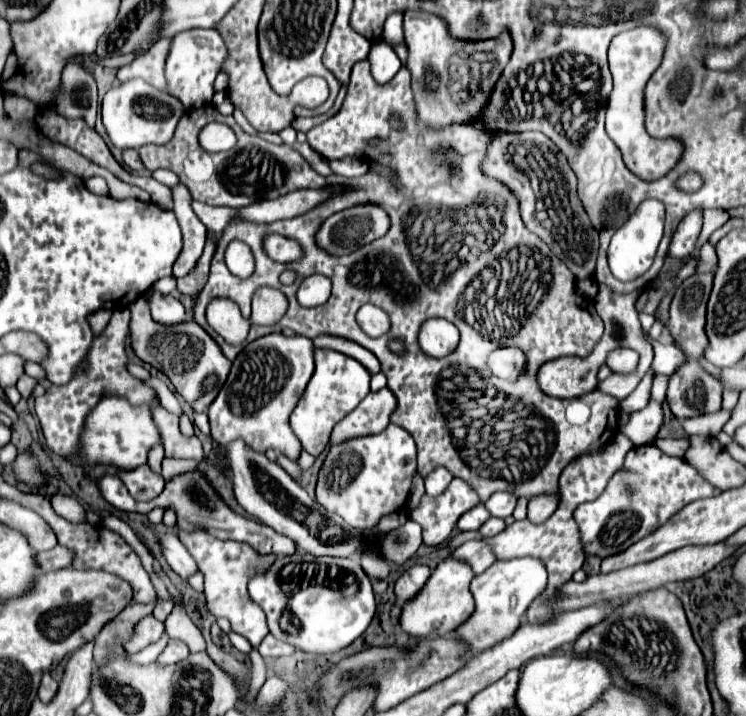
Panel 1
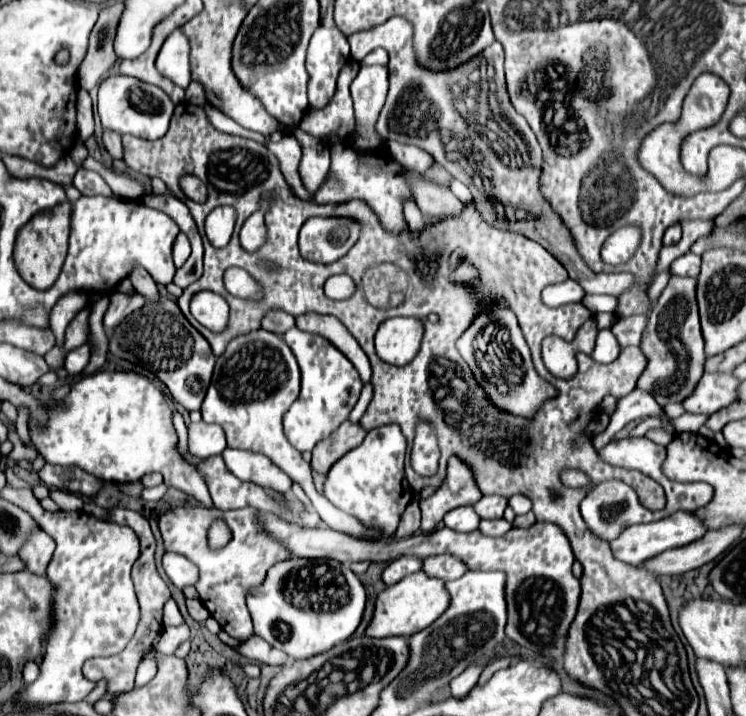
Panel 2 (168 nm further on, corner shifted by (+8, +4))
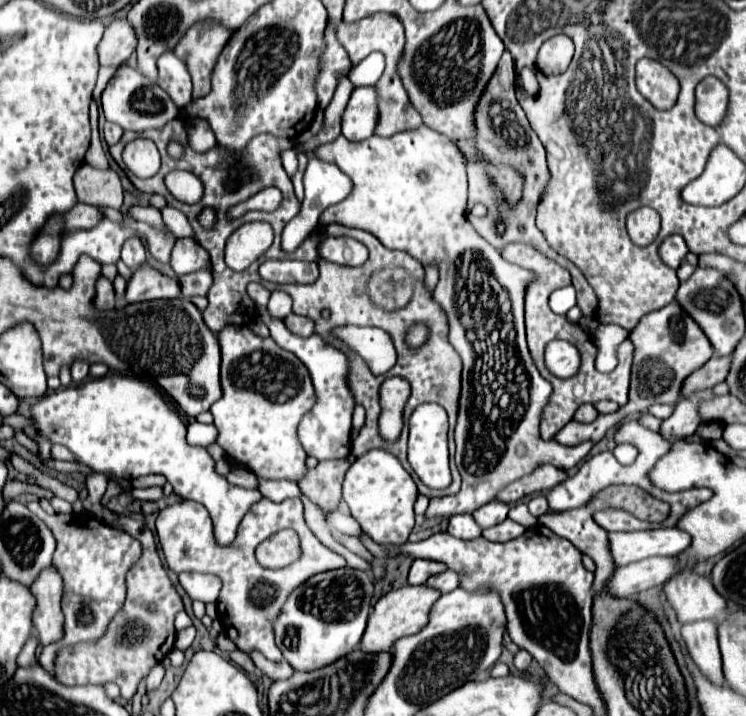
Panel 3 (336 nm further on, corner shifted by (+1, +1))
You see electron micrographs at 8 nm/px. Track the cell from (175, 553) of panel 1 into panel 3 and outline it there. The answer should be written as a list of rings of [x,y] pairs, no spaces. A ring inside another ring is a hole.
[[[184,572],[184,574],[178,574],[178,578],[192,600],[202,600],[202,602],[216,602],[218,600],[218,594],[222,588],[222,580],[218,576]]]

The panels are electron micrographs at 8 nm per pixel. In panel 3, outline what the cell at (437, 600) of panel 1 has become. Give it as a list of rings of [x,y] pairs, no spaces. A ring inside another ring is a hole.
[[[424,584],[422,586],[404,586],[404,588],[388,592],[374,606],[374,610],[368,618],[368,626],[362,636],[360,648],[366,652],[372,652],[372,654],[380,654],[382,650],[390,650],[398,638],[416,634],[418,630],[422,630],[422,626],[426,626],[428,612],[438,598],[440,598],[440,592],[432,590]]]

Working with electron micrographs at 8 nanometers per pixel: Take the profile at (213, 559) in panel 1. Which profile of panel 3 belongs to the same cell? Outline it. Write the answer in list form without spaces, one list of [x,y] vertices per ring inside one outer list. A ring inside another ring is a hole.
[[[262,498],[246,512],[246,516],[238,526],[238,534],[230,546],[220,546],[216,542],[214,526],[208,510],[192,500],[182,500],[178,504],[166,506],[158,514],[156,532],[164,548],[164,558],[170,570],[174,570],[176,574],[202,570],[222,578],[224,586],[218,598],[218,614],[224,622],[224,630],[228,638],[238,646],[238,650],[242,652],[258,650],[272,662],[282,660],[282,652],[274,644],[274,618],[278,616],[278,610],[284,606],[286,598],[290,596],[290,590],[302,586],[302,582],[306,582],[306,578],[314,574],[322,574],[326,570],[336,570],[346,566],[346,560],[340,554],[322,546],[318,538],[310,532],[310,528],[304,522],[302,502],[298,498],[290,498],[280,504]],[[284,528],[292,528],[300,532],[302,558],[282,570],[262,568],[254,558],[254,548],[260,542],[264,542],[270,534]]]

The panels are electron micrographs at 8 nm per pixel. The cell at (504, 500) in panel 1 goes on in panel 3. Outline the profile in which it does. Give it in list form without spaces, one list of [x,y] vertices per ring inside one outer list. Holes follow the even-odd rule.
[[[492,500],[492,502],[484,504],[482,508],[474,510],[472,516],[474,516],[474,520],[478,522],[480,528],[490,528],[490,526],[494,526],[498,522],[504,522],[506,516],[508,516],[508,510],[510,510],[508,504],[498,502],[498,500]]]

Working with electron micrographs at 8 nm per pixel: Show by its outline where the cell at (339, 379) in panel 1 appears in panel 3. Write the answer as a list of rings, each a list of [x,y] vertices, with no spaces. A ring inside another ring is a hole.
[[[258,310],[258,320],[262,320],[268,330],[270,336],[274,338],[274,342],[290,352],[294,352],[304,366],[310,370],[314,388],[316,388],[316,404],[314,408],[302,418],[300,426],[298,426],[298,438],[306,450],[308,456],[314,456],[318,460],[336,460],[336,458],[344,458],[350,454],[350,428],[352,428],[352,412],[354,412],[354,398],[352,392],[348,388],[346,382],[346,368],[348,368],[348,360],[342,352],[338,352],[336,348],[324,344],[324,340],[316,334],[312,334],[310,338],[300,338],[296,334],[292,334],[284,322],[280,318],[272,318],[268,314],[268,310]]]

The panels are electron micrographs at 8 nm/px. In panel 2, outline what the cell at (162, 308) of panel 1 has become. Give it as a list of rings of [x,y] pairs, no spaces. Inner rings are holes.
[[[137,267],[131,275],[131,283],[135,287],[135,291],[139,295],[143,295],[149,303],[157,303],[159,301],[159,289],[157,289],[157,283],[151,279],[151,275],[143,269],[143,267]]]

